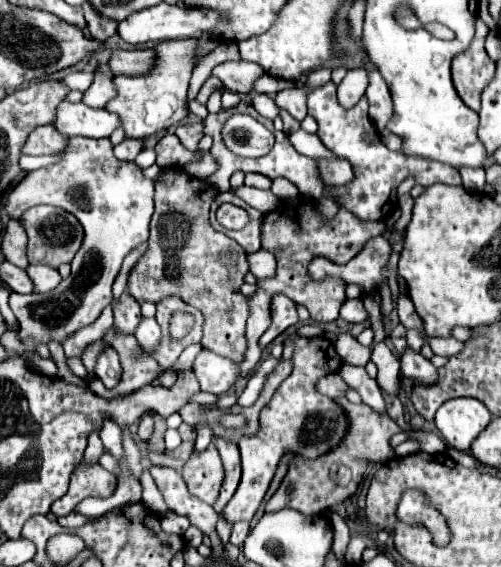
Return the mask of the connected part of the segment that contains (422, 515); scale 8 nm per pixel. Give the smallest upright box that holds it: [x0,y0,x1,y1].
[397,490,450,546]

